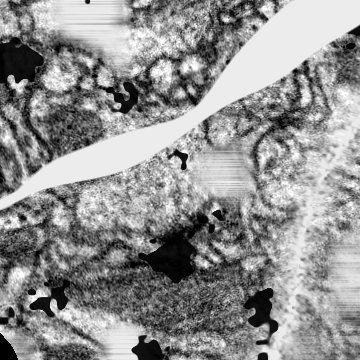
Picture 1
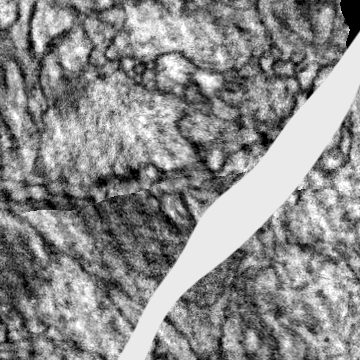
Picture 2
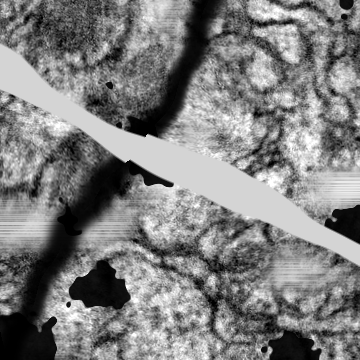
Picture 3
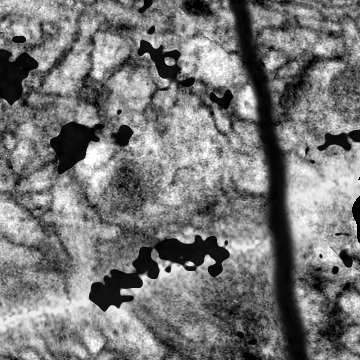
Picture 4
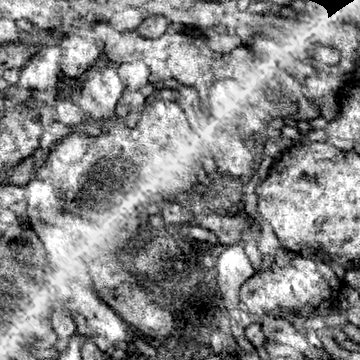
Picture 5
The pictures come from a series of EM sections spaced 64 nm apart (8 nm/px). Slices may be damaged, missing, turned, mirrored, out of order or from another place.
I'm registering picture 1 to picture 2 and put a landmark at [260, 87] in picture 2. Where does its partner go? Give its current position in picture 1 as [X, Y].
[231, 40]

